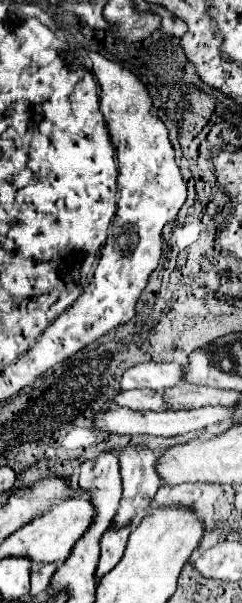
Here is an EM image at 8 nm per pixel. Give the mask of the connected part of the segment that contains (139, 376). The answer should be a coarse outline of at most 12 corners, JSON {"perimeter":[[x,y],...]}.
{"perimeter":[[140,363],[122,389],[164,391],[184,381],[176,363]]}

